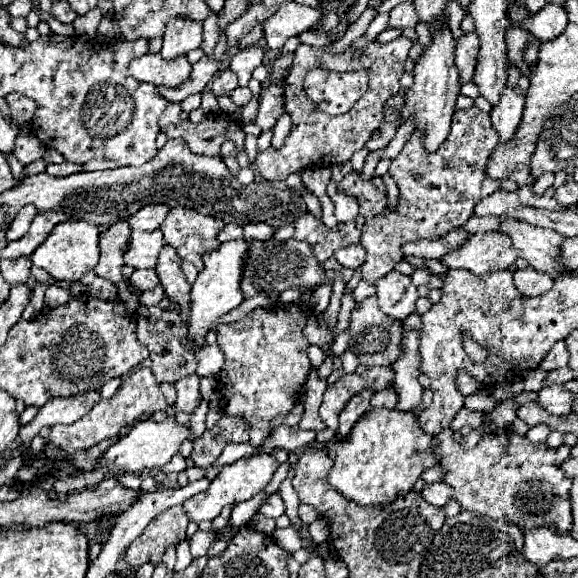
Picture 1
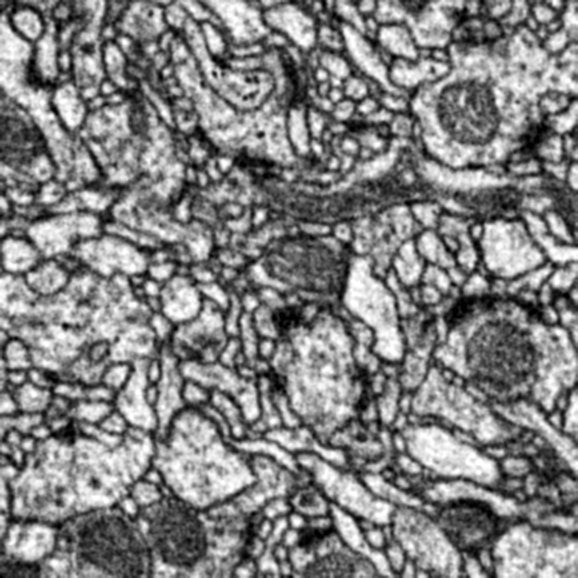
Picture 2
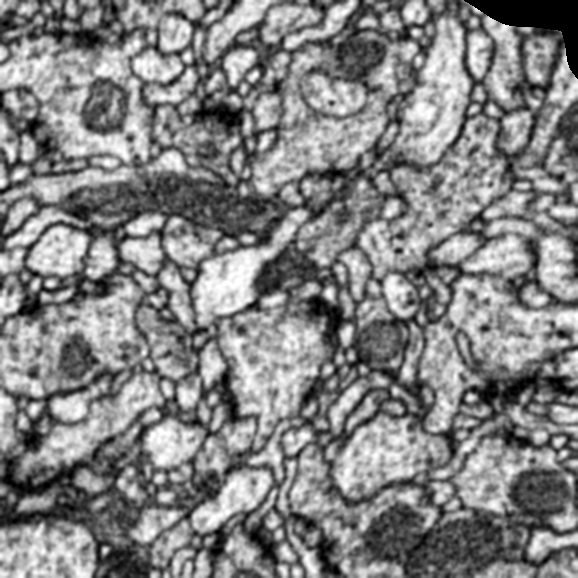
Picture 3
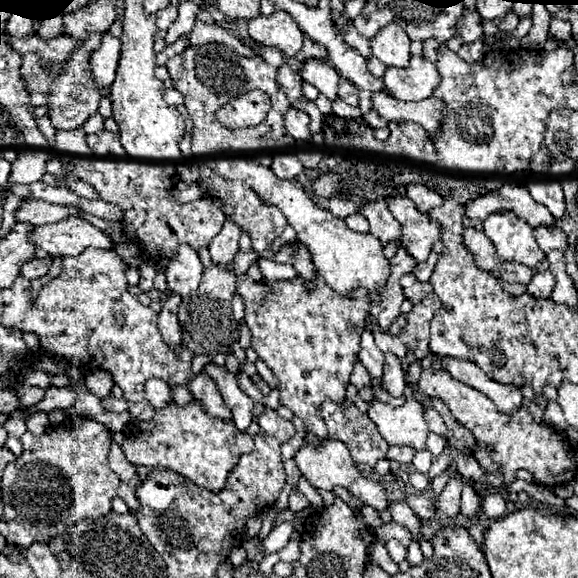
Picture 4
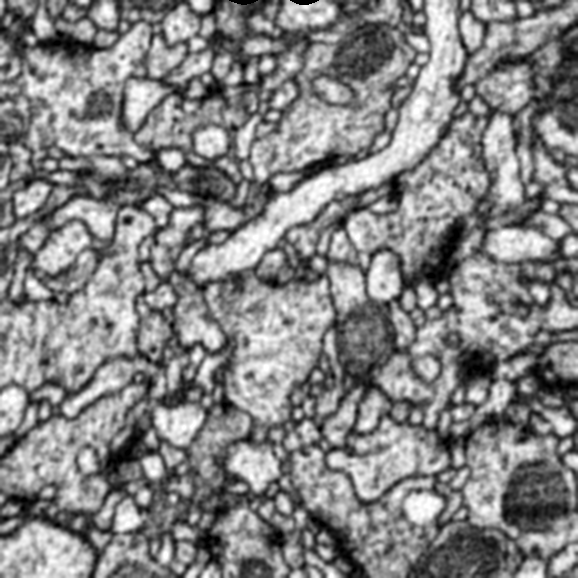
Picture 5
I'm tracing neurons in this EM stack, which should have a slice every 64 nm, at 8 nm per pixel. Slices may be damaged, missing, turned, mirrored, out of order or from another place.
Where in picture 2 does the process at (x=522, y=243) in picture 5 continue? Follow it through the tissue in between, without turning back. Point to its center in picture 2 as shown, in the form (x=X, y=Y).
(x=108, y=256)

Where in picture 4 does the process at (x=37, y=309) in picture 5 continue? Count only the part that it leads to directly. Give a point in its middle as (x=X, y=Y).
(x=521, y=340)

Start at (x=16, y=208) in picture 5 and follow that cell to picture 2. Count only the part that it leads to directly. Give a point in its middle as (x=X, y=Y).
(x=558, y=229)

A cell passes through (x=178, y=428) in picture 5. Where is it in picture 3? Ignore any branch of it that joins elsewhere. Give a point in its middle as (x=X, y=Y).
(x=168, y=445)

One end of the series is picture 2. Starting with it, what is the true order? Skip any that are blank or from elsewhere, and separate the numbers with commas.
2, 1, 3, 4, 5

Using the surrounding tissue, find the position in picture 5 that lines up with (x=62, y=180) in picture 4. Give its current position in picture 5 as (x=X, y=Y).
(x=512, y=192)

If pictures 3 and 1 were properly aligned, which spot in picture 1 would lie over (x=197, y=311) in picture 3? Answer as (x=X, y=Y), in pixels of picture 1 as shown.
(x=196, y=308)

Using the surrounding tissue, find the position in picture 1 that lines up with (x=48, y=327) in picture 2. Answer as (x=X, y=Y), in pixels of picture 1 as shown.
(x=529, y=327)

